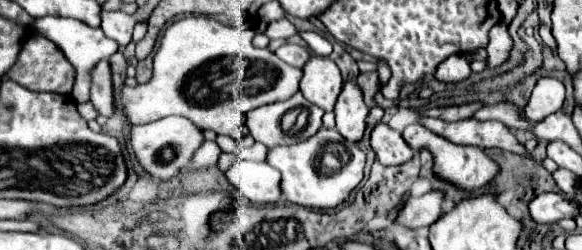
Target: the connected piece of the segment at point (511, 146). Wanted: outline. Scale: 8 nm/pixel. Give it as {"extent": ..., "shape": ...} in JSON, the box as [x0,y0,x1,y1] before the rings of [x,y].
{"extent":[420,118,526,156],"shape":[[[422,118],[420,120],[426,128],[434,134],[444,136],[454,144],[472,144],[480,148],[502,148],[508,152],[516,152],[526,156],[526,148],[516,142],[512,132],[498,120],[474,120],[466,118],[462,122],[442,122],[436,118]]]}

